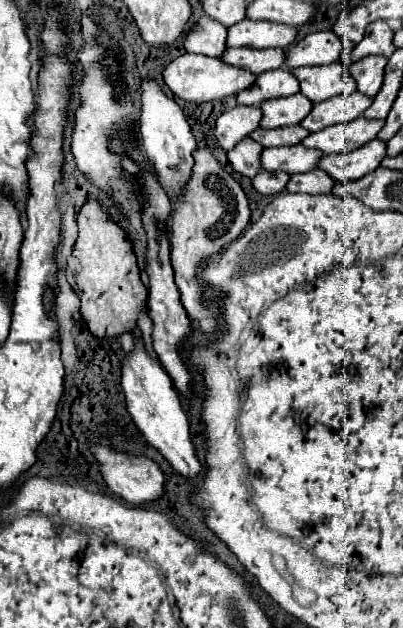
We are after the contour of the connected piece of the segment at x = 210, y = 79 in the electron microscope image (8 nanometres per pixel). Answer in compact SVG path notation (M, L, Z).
M182 54L166 66L164 82L178 98L200 104L200 102L220 100L224 96L238 94L244 88L250 88L256 82L256 74L252 74L246 68L230 66L230 64L222 62L220 58L210 58L210 56L200 56L200 54Z

